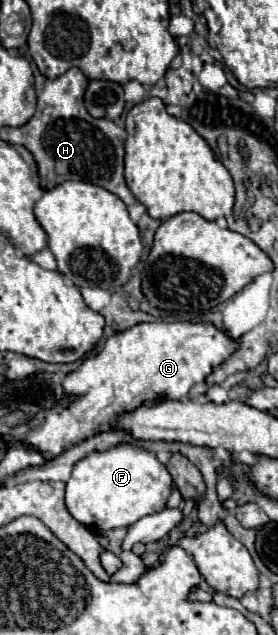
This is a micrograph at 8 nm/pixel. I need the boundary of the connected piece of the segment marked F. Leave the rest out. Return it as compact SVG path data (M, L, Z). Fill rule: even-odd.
M119 445L109 451L97 451L75 463L65 487L65 505L73 519L91 531L129 527L143 515L159 513L173 491L171 475L155 455L131 445Z

